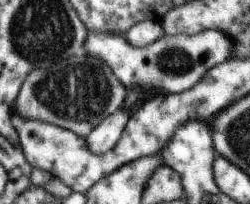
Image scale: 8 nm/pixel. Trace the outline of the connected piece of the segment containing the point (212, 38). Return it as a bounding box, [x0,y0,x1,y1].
[84,29,232,95]

